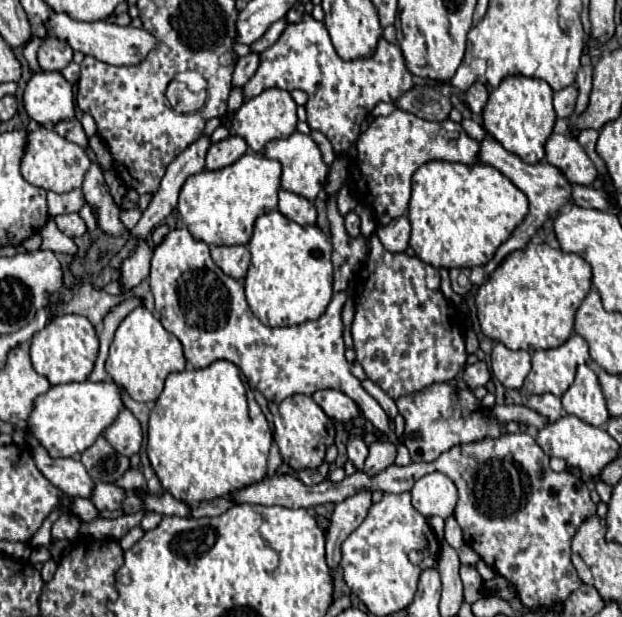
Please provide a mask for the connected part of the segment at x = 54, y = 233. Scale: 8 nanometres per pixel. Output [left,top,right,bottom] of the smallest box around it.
[40,219,76,255]

